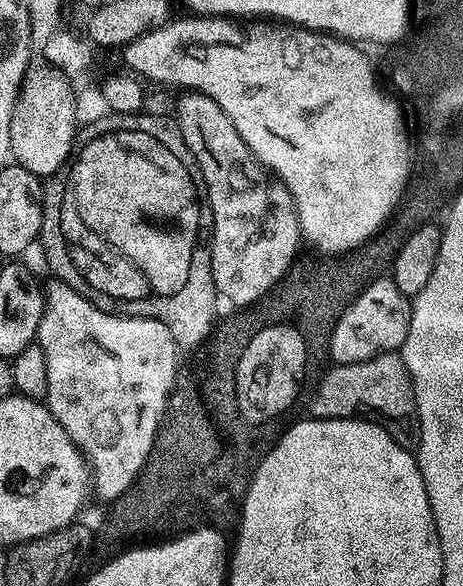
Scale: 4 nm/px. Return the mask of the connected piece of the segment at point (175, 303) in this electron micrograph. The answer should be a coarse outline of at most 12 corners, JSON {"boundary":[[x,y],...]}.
{"boundary":[[109,112],[43,190],[91,305],[177,340],[212,311],[213,213],[169,118]]}

